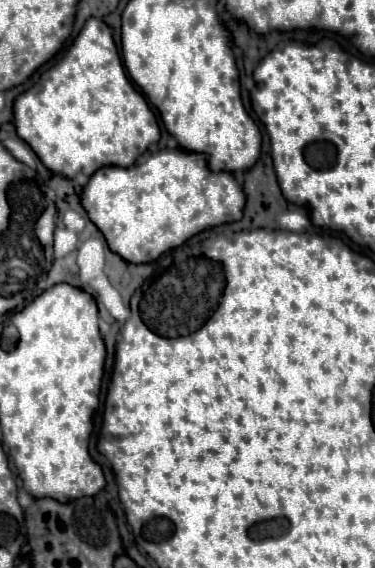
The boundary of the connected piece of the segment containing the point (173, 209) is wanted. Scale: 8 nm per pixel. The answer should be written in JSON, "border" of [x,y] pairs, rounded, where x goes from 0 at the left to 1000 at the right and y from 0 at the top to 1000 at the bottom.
{"border":[[[429,262],[392,283],[355,294],[269,294],[227,326],[216,343],[221,364],[243,389],[275,407],[296,442],[312,442],[344,463],[392,463],[429,445],[488,431],[504,417],[552,400],[579,400],[648,382],[659,343],[616,301],[563,301],[547,269],[472,262]]]}

